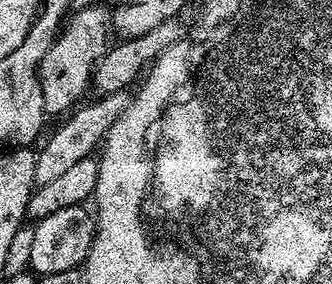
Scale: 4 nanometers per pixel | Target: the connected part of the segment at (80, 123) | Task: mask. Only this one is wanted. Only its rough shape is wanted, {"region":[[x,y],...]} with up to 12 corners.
{"region":[[127,89],[80,104],[38,150],[36,186],[102,146]]}

